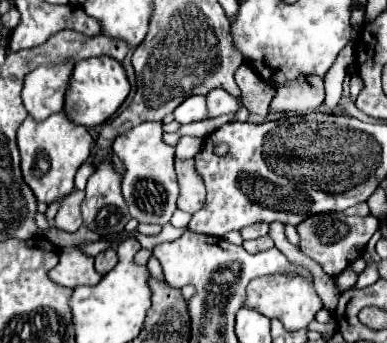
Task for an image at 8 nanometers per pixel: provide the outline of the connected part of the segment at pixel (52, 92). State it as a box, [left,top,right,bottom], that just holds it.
[22,64,72,122]

